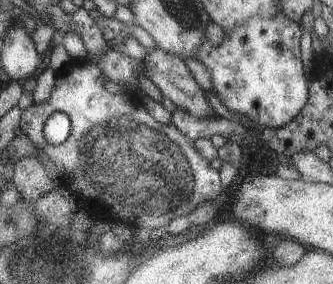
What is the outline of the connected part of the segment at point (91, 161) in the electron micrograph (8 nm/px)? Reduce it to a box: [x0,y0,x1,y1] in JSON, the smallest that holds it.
[17,60,225,229]

